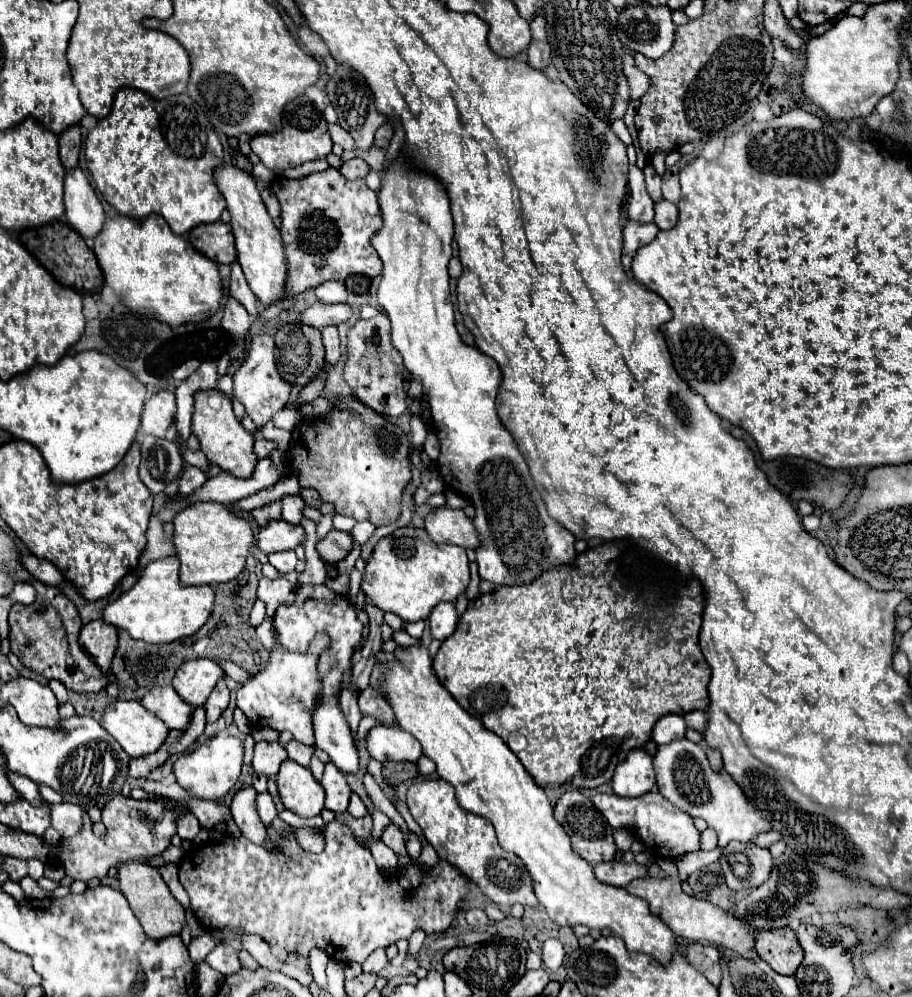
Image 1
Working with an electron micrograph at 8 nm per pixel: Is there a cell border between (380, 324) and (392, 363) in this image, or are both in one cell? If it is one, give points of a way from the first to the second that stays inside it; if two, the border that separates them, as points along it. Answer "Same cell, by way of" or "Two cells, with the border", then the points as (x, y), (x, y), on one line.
Same cell, by way of (384, 328)

